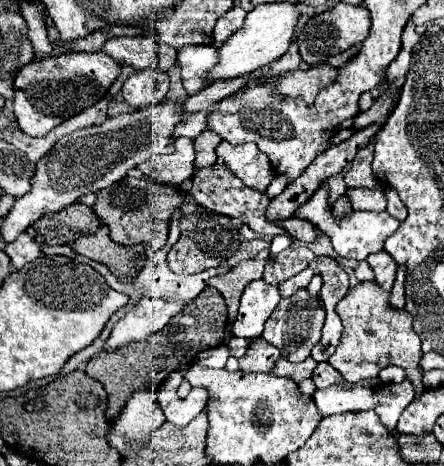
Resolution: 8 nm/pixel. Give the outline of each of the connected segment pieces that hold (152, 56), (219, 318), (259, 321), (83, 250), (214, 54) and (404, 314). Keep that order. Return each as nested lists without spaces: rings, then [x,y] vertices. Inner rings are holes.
[[[151,36],[109,38],[103,46],[103,52],[115,58],[119,64],[133,66],[137,70],[157,66],[157,40]]]
[[[205,288],[187,306],[187,310],[183,314],[177,314],[167,324],[165,330],[147,336],[147,340],[139,340],[135,344],[125,344],[123,348],[101,352],[101,354],[93,356],[87,362],[85,372],[91,378],[99,380],[103,384],[105,392],[109,394],[107,418],[115,420],[135,390],[141,390],[141,388],[157,390],[173,370],[193,364],[199,352],[223,344],[225,326],[227,326],[227,306],[223,302],[223,296],[215,288]]]
[[[265,280],[251,282],[241,296],[241,308],[233,324],[233,334],[243,338],[259,338],[263,324],[267,322],[279,300],[281,296],[277,286],[271,286]]]
[[[101,226],[95,234],[81,236],[73,242],[75,254],[105,264],[119,282],[131,282],[145,266],[145,246],[121,246],[109,238],[107,226]]]
[[[187,46],[181,48],[177,54],[177,60],[181,64],[181,74],[183,74],[183,86],[189,96],[195,92],[207,88],[207,72],[219,62],[219,52],[215,46]]]
[[[361,282],[359,286],[351,288],[349,294],[339,300],[337,308],[335,308],[337,316],[343,322],[343,336],[341,342],[335,350],[335,354],[329,358],[331,366],[335,370],[339,370],[349,382],[359,382],[359,380],[377,377],[380,370],[387,364],[395,364],[407,370],[407,378],[413,380],[413,384],[421,390],[421,372],[419,372],[419,360],[421,360],[421,340],[413,330],[413,320],[411,314],[407,310],[397,310],[389,306],[389,292],[383,292],[383,288],[379,288],[377,282]]]

